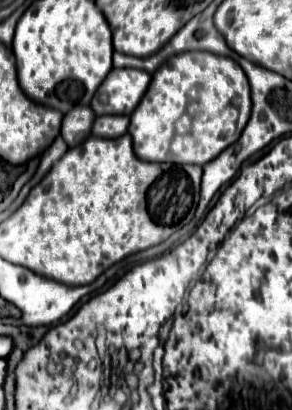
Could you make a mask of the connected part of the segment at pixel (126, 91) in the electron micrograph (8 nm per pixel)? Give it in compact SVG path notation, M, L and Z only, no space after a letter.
M120 68L112 70L102 86L96 90L90 106L92 110L102 114L132 114L134 106L138 106L142 94L150 84L150 74L138 68Z

